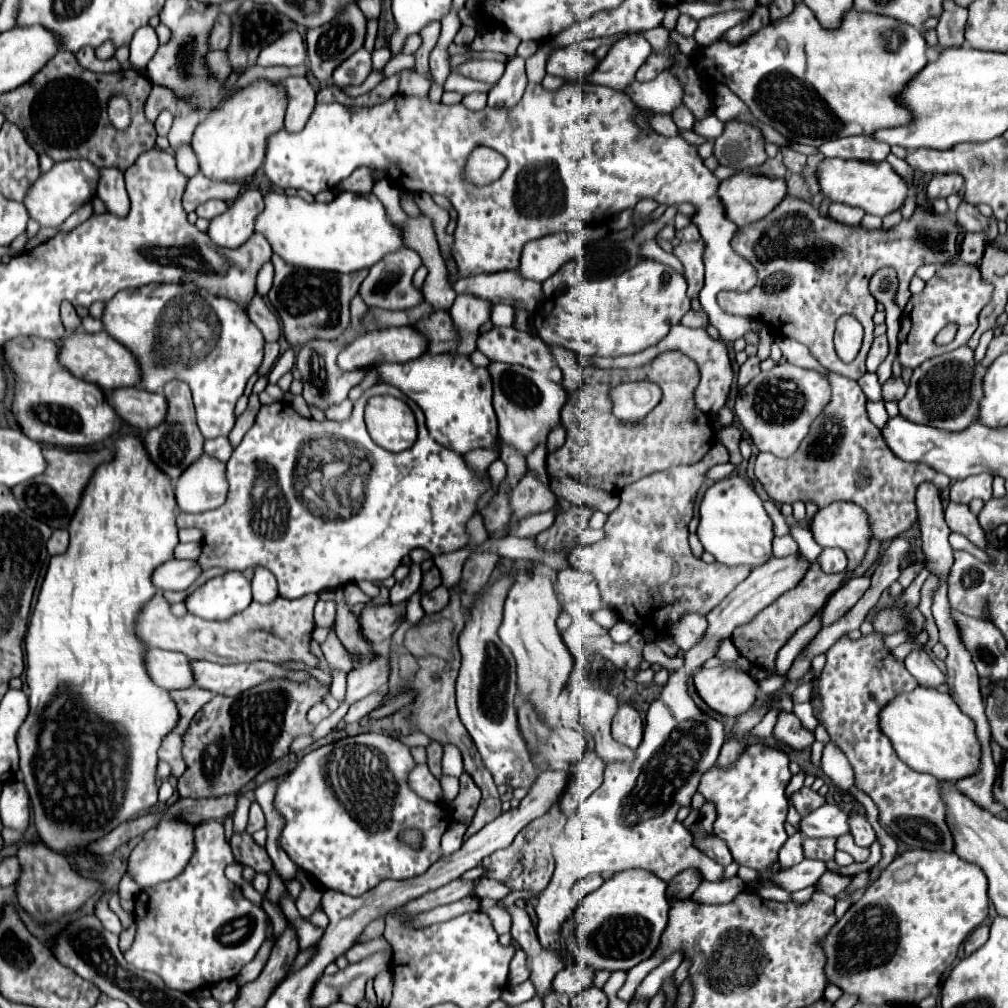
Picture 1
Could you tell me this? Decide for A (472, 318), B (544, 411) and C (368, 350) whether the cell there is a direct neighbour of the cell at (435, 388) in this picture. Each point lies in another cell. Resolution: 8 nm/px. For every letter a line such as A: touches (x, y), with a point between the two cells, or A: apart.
A: touches (462, 353)
B: touches (492, 400)
C: touches (400, 363)

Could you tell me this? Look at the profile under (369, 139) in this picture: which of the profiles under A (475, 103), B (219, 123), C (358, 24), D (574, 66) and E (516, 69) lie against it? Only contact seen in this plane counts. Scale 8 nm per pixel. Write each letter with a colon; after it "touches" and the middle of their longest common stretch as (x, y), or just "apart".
A: touches (472, 109)
B: touches (266, 143)
C: apart
D: touches (575, 81)
E: touches (511, 106)

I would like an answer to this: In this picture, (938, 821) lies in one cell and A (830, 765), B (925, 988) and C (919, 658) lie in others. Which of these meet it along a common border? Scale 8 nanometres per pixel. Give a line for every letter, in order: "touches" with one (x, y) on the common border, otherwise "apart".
A: touches (846, 758)
B: touches (929, 849)
C: touches (910, 674)

